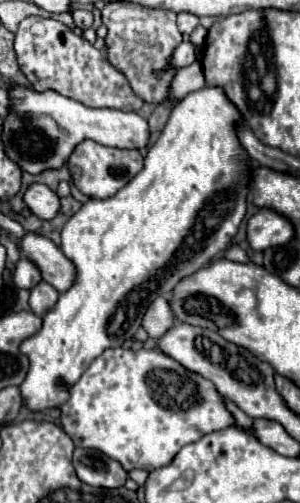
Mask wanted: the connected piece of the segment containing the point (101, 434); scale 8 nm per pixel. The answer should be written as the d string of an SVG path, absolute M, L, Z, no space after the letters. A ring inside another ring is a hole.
M106 349L98 359L94 359L86 373L72 387L68 387L68 391L70 399L60 407L60 423L66 435L74 439L76 447L102 451L118 461L126 471L160 469L168 465L184 445L198 441L206 433L234 425L234 417L226 411L214 385L208 379L184 369L178 361L158 349Z

